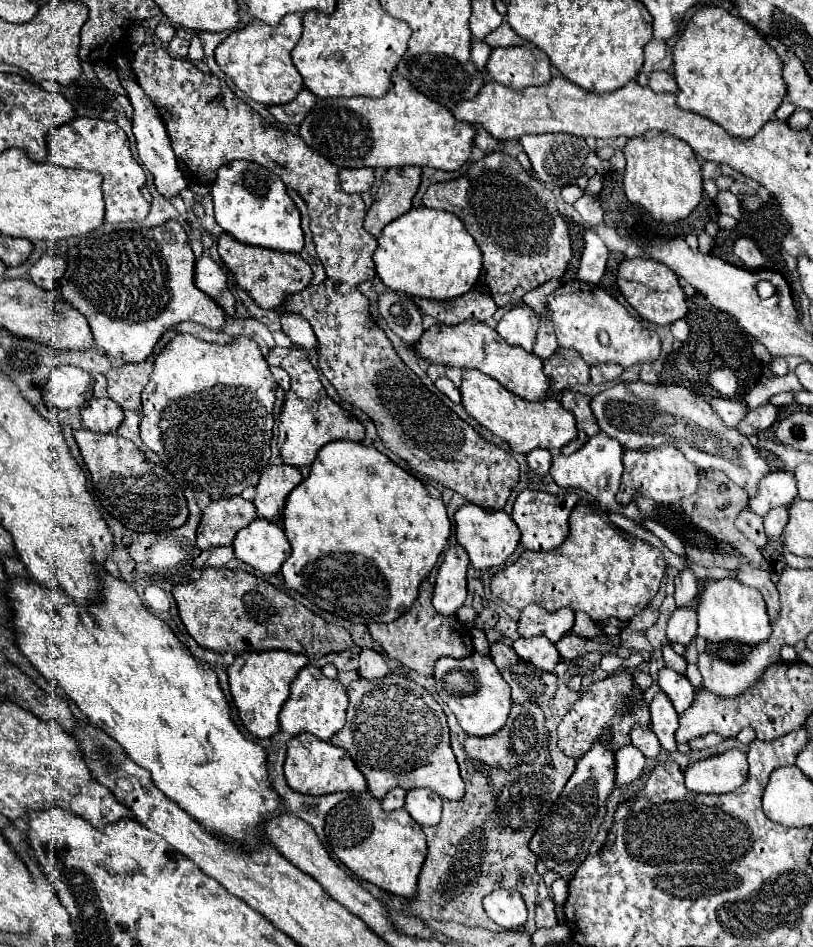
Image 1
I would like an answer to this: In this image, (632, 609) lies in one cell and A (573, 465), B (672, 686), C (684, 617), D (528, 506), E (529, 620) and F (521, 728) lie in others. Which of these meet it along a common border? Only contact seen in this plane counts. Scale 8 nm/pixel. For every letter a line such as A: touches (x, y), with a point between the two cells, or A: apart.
A: touches (602, 507)
B: apart
C: apart
D: touches (562, 541)
E: touches (548, 609)
F: apart

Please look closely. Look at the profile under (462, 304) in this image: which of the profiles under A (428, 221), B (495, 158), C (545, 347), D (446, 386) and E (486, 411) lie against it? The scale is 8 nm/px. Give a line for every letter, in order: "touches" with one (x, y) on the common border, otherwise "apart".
A: touches (441, 300)
B: touches (492, 298)
C: apart
D: apart
E: apart

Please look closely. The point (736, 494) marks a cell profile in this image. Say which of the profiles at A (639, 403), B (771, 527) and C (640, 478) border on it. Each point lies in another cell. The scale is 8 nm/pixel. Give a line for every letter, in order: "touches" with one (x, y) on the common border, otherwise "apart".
A: touches (729, 477)
B: apart
C: touches (695, 490)

